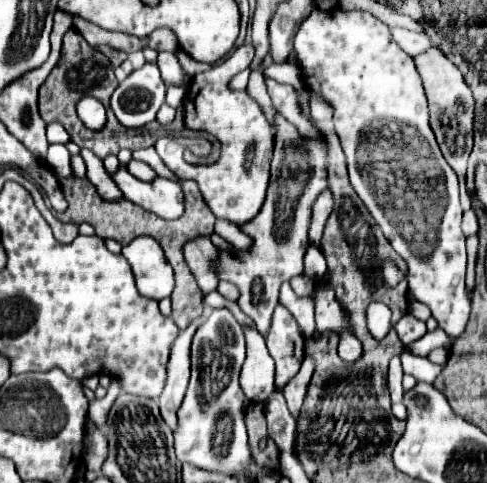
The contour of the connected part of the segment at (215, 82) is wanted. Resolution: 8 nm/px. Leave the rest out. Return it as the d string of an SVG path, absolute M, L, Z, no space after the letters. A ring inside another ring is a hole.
M243 44L239 46L227 60L223 60L221 64L213 66L211 70L203 72L203 74L195 74L189 88L187 88L187 96L185 96L185 126L187 128L197 128L203 132L209 132L217 138L217 142L221 144L219 148L219 160L213 166L203 166L203 164L189 164L183 160L183 146L181 146L181 138L159 138L155 144L157 154L161 156L161 160L167 164L167 168L179 176L179 180L195 180L201 196L205 200L205 204L209 206L209 210L215 214L215 218L223 218L235 226L243 226L249 220L253 220L263 202L265 202L265 192L269 186L269 164L271 164L271 156L273 156L273 128L267 122L261 106L247 94L247 90L235 92L229 88L229 82L235 74L239 74L241 70L245 70L251 60L255 56L255 48L251 44ZM253 148L253 164L249 168L245 168L245 156L247 152Z

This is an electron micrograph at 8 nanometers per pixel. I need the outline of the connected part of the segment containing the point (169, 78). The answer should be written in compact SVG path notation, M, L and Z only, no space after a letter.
M159 52L159 58L157 58L157 66L161 70L161 76L163 76L163 82L167 86L185 86L185 78L187 78L187 72L181 68L179 60L175 58L173 52Z

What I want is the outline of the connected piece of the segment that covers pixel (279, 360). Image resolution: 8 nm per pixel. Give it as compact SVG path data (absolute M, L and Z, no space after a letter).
M279 304L271 322L271 332L267 334L267 348L277 364L277 388L281 390L301 368L305 358L305 338L299 330L297 320L291 312Z

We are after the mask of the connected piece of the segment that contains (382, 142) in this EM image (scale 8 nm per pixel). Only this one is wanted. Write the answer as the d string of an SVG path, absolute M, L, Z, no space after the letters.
M315 8L295 36L295 52L307 86L321 92L335 108L333 124L347 156L351 186L359 196L363 196L371 216L383 228L383 234L395 252L407 262L405 278L409 294L429 306L439 326L449 336L457 338L463 334L471 312L471 296L465 288L467 252L465 234L461 230L463 210L459 204L457 176L445 162L429 126L427 96L413 58L397 46L389 26L373 14L357 10L345 12L339 8L327 12Z

